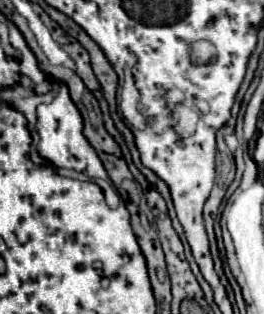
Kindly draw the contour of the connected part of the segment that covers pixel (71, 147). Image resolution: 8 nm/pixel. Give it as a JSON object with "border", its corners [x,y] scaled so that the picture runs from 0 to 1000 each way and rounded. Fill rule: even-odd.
{"border":[[[231,271],[201,309],[193,328],[178,334],[148,334],[140,341],[140,424],[148,424],[148,455],[140,478],[163,506],[178,506],[186,519],[201,519],[208,532],[246,532],[246,538],[277,538],[292,551],[367,570],[405,570],[405,551],[390,538],[390,519],[375,513],[360,475],[337,462],[337,449],[314,436],[314,385],[307,366],[292,354],[292,341],[277,334],[277,322],[261,315],[261,290],[246,271]]]}

